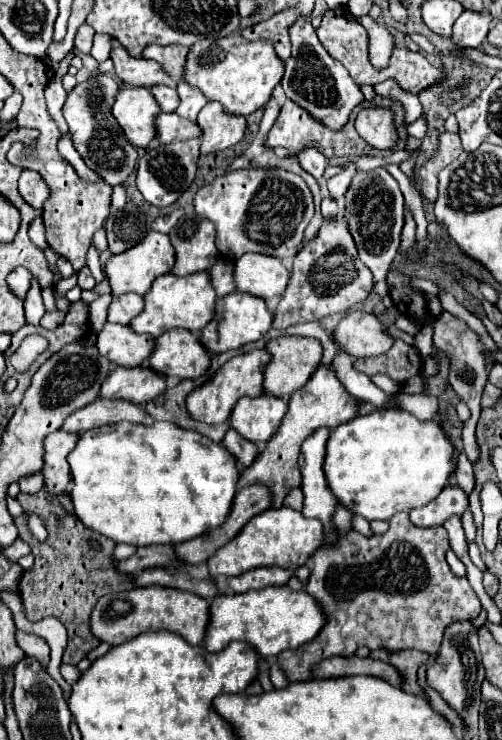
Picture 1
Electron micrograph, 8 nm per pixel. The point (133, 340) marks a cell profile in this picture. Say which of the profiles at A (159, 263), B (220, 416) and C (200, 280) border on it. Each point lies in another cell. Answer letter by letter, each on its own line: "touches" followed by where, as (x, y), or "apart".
A: apart
B: apart
C: touches (139, 333)

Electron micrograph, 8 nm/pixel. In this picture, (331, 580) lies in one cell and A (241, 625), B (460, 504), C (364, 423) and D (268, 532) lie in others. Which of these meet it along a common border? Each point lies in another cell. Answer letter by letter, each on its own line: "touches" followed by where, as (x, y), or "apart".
A: touches (319, 629)
B: touches (420, 526)
C: touches (399, 512)
D: touches (314, 553)

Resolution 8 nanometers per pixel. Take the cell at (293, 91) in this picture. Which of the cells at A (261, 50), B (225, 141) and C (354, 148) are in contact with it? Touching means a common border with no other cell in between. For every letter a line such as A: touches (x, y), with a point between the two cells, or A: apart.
A: touches (283, 72)
B: apart
C: touches (322, 122)

